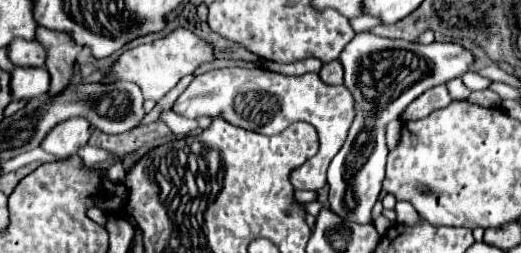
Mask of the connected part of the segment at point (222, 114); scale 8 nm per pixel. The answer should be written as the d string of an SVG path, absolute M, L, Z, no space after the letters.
M234 66L196 76L172 110L184 118L222 118L238 128L258 134L280 134L292 122L312 124L320 138L318 154L293 170L290 180L295 190L317 191L326 185L330 160L338 154L348 136L348 128L354 120L354 98L344 86L326 86L318 74L282 76L266 70Z

